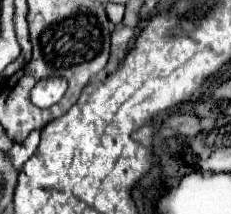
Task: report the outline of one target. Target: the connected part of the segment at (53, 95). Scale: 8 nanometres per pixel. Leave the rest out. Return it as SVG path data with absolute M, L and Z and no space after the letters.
M46 77L44 81L38 81L30 93L30 101L36 107L50 107L62 99L66 93L68 81L64 77Z

